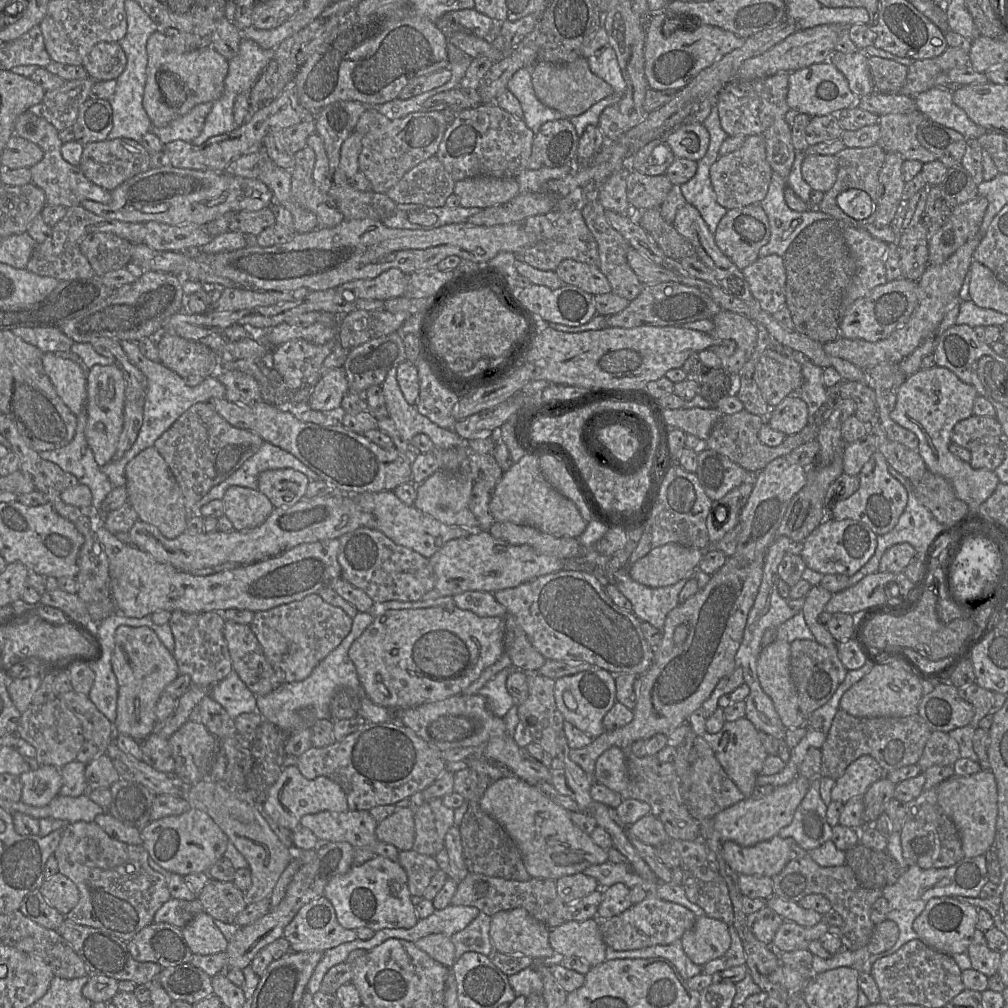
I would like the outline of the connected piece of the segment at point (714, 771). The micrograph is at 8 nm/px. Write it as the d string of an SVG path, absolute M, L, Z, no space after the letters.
M697 736L694 745L697 757L691 765L690 800L692 807L701 816L713 819L719 812L739 803L746 797L724 771L709 743L703 737Z

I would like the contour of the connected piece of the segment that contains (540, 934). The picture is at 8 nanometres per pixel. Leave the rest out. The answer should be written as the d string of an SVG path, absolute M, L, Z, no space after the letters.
M524 908L500 911L491 917L489 934L494 950L543 959L543 964L552 966L561 963L561 958L549 943L549 933L550 929Z

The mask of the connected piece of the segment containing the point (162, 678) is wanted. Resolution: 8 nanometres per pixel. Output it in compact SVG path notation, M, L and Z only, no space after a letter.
M121 625L115 631L111 665L118 684L116 733L144 741L157 723L155 707L160 695L179 675L177 662L151 628Z

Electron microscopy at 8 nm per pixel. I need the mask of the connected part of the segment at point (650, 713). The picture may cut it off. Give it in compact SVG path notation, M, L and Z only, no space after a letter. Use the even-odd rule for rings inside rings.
M762 553L753 559L743 559L735 555L727 557L725 564L710 576L708 583L698 593L667 614L662 629L662 640L654 650L653 662L640 675L640 688L633 709L633 720L623 727L605 731L583 748L569 751L570 759L579 765L588 776L593 776L597 758L610 747L617 746L628 751L629 747L637 740L648 739L655 734L668 736L678 726L687 722L690 715L700 709L711 696L719 681L737 667L735 656L743 639L749 611L761 584L765 556L766 554ZM681 624L689 626L689 635L682 645L677 645L674 642L674 632Z

